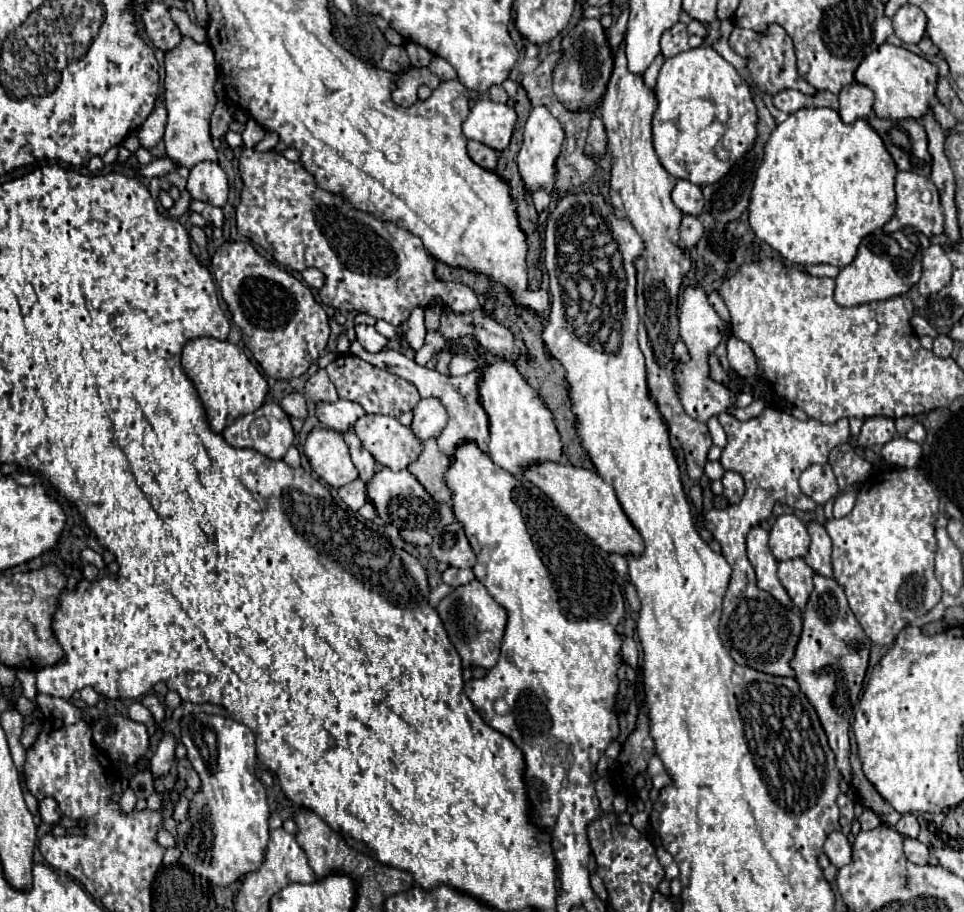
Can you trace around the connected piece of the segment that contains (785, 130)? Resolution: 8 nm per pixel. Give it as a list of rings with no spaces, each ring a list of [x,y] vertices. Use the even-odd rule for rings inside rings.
[[[800,109],[772,131],[764,147],[764,161],[756,173],[748,205],[750,227],[758,239],[766,241],[790,263],[802,267],[834,265],[842,269],[852,263],[860,241],[894,215],[896,173],[894,159],[866,119],[846,125],[834,109]]]

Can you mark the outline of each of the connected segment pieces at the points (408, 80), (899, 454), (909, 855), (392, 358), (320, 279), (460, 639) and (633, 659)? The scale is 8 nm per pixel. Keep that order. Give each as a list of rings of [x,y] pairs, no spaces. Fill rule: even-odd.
[[[410,69],[400,75],[396,81],[396,89],[392,91],[392,101],[400,107],[412,107],[416,103],[416,91],[420,85],[428,85],[430,89],[436,89],[440,79],[432,75],[428,69]]]
[[[896,437],[882,447],[882,457],[896,467],[916,467],[922,459],[922,445],[906,437]]]
[[[904,839],[904,855],[908,861],[916,865],[926,865],[930,853],[928,853],[928,847],[918,839]]]
[[[358,341],[352,343],[350,347],[350,353],[376,365],[376,367],[386,367],[388,371],[394,371],[396,375],[404,377],[406,381],[410,381],[420,397],[438,397],[444,407],[448,409],[448,425],[442,429],[442,433],[438,435],[438,447],[440,451],[448,457],[448,459],[454,459],[454,451],[466,443],[466,441],[474,441],[482,453],[488,453],[488,439],[490,439],[490,433],[488,433],[488,419],[486,419],[486,413],[482,411],[480,403],[478,403],[478,391],[476,391],[476,383],[478,383],[478,371],[472,371],[468,375],[462,375],[462,377],[450,377],[450,375],[442,375],[438,373],[436,369],[428,369],[428,367],[420,367],[414,359],[406,357],[404,353],[398,353],[398,351],[390,351],[390,349],[382,349],[380,353],[368,353],[362,349],[362,345]]]
[[[314,267],[304,269],[304,271],[302,271],[302,277],[304,277],[304,281],[306,281],[310,287],[314,287],[314,289],[320,289],[322,283],[324,283],[324,275],[322,275],[318,269],[314,269]]]
[[[478,579],[470,581],[468,585],[456,587],[448,597],[440,601],[436,611],[448,631],[450,641],[462,657],[464,667],[492,669],[498,663],[500,643],[506,627],[506,613],[502,611],[502,607],[498,607],[498,603],[494,603],[494,599],[488,595],[486,587],[482,587]]]
[[[626,637],[622,643],[622,659],[624,663],[628,663],[632,669],[638,667],[638,647],[634,643],[632,637]]]

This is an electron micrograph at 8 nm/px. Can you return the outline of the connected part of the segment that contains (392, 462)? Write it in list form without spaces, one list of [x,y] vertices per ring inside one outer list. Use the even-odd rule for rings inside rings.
[[[366,415],[358,419],[354,431],[362,447],[392,471],[406,469],[422,453],[422,441],[414,431],[388,415]]]

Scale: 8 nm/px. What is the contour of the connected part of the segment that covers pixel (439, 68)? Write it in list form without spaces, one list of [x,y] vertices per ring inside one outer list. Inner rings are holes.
[[[437,55],[433,57],[428,68],[432,73],[438,75],[442,81],[450,81],[450,79],[456,79],[458,77],[456,71],[454,71],[454,67]]]

